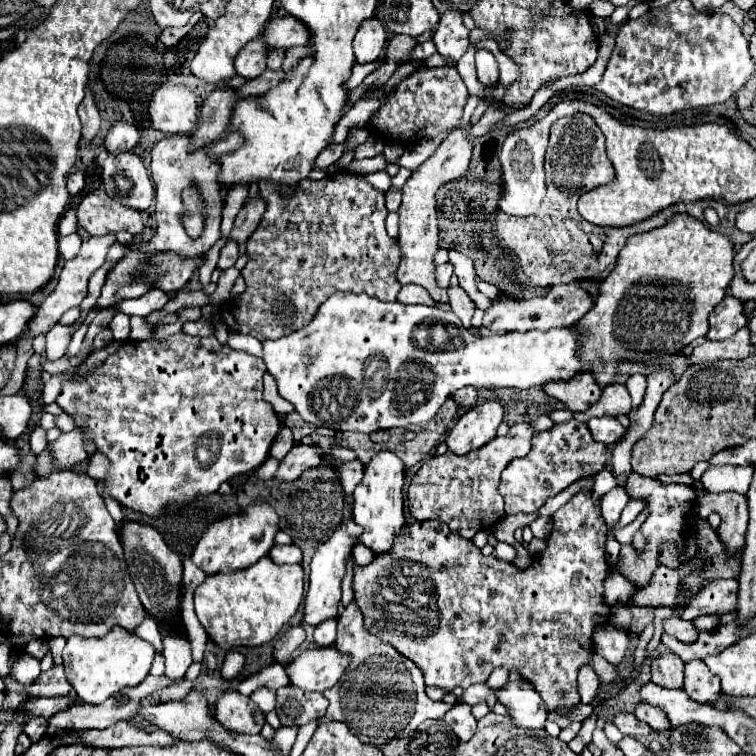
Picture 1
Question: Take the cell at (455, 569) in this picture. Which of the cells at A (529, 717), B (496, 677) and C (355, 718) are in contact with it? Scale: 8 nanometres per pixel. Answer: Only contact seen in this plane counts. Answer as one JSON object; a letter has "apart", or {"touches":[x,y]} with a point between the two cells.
{"A":{"touches":[540,696]},"B":{"touches":[497,667]},"C":{"touches":[388,643]}}

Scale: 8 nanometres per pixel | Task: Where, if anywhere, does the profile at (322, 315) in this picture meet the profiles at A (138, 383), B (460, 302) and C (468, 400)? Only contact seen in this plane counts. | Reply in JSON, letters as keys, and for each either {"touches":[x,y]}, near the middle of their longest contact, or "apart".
{"A":{"touches":[264,364]},"B":{"touches":[460,319]},"C":{"touches":[464,386]}}

